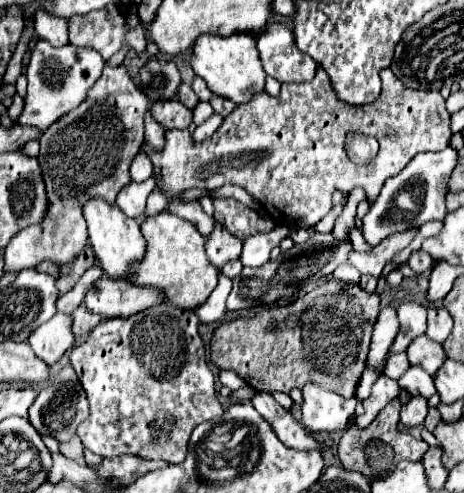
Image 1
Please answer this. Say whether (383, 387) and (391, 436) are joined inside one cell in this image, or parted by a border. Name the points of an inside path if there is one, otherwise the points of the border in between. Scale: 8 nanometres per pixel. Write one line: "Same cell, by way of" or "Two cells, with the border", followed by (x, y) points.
Two cells, with the border (352, 424), (362, 428), (367, 427), (367, 425), (370, 425), (377, 419), (379, 413), (393, 399), (399, 398)

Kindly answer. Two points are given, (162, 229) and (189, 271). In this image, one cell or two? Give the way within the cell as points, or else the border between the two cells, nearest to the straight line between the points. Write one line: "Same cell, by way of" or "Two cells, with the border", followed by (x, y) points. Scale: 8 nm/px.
Same cell, by way of (173, 253)

